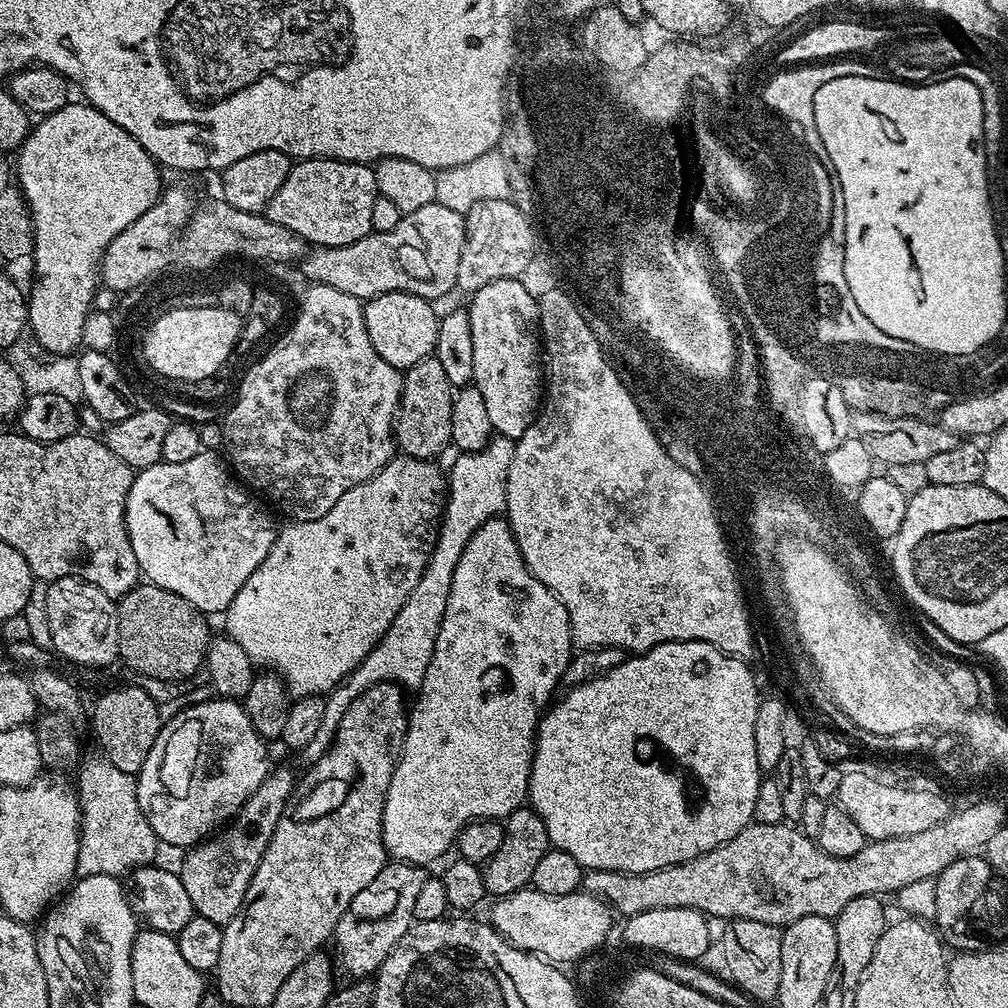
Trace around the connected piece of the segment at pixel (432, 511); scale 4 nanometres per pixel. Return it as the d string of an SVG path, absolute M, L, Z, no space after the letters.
M403 454L393 455L378 475L346 490L346 494L342 494L342 498L338 498L338 502L334 502L334 506L330 506L330 510L326 510L322 518L285 523L285 528L283 525L277 531L274 546L270 546L270 554L266 554L262 566L258 566L258 570L254 570L254 574L246 578L242 590L234 594L234 602L230 602L227 612L222 616L223 631L231 640L238 642L238 646L242 646L242 650L252 659L253 665L260 667L261 664L264 667L261 669L274 670L275 675L284 681L289 697L324 696L333 688L337 688L370 654L370 650L374 650L374 646L384 637L386 630L390 630L394 618L398 618L398 610L406 606L406 598L410 598L410 592L414 590L414 586L418 586L418 578L422 578L428 559L432 557L440 521L444 515L448 482L445 469L440 469L438 465L439 463L430 460L419 460Z

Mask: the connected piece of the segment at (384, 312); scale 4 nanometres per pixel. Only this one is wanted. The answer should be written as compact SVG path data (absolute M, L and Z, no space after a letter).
M405 292L382 294L364 304L366 318L366 334L370 334L370 342L390 366L406 370L422 358L433 355L436 350L440 316L435 312L433 301L423 300L420 296Z

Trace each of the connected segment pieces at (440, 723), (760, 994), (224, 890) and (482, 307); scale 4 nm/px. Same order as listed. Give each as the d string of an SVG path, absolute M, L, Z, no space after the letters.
M507 519L487 520L472 535L470 542L466 542L466 550L462 550L462 558L454 568L454 582L450 582L450 598L446 598L446 614L442 614L438 642L434 642L434 654L430 658L430 666L426 666L426 674L415 693L416 704L414 700L408 714L408 729L400 751L400 760L396 763L394 774L390 778L390 790L386 790L382 834L384 848L393 861L428 866L431 860L438 859L447 848L451 849L455 845L456 837L467 824L475 824L477 820L503 821L528 800L528 783L532 773L532 759L536 754L536 736L540 717L553 703L557 695L556 687L561 687L564 671L573 655L574 645L566 606L545 584L538 582L538 578L534 578L534 574L528 569L518 550L518 542Z
M733 920L724 932L724 964L731 983L745 996L775 1001L778 982L782 982L782 932L777 925L753 920Z
M273 767L227 827L183 853L178 875L182 886L186 886L186 894L190 894L195 915L221 926L240 915L250 878L254 878L254 870L258 870L258 862L262 862L262 854L266 854L266 846L274 838L274 826L278 826L297 783L290 769Z
M523 279L515 280L499 280L498 282L490 282L490 286L482 286L482 290L471 293L469 304L466 304L466 311L470 318L470 335L474 341L474 378L472 384L478 390L482 390L482 398L486 402L486 414L490 414L490 426L493 433L497 436L505 436L511 440L518 441L522 438L522 434L526 434L528 427L532 425L532 421L538 415L538 409L542 404L542 337L540 334L540 306L537 297L532 296L530 289L524 285Z

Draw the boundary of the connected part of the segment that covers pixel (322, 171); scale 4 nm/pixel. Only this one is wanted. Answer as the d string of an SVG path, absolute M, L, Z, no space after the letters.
M301 160L293 163L286 182L270 198L266 215L278 226L294 230L309 245L346 246L372 231L370 218L377 195L376 173L369 165L345 160Z

